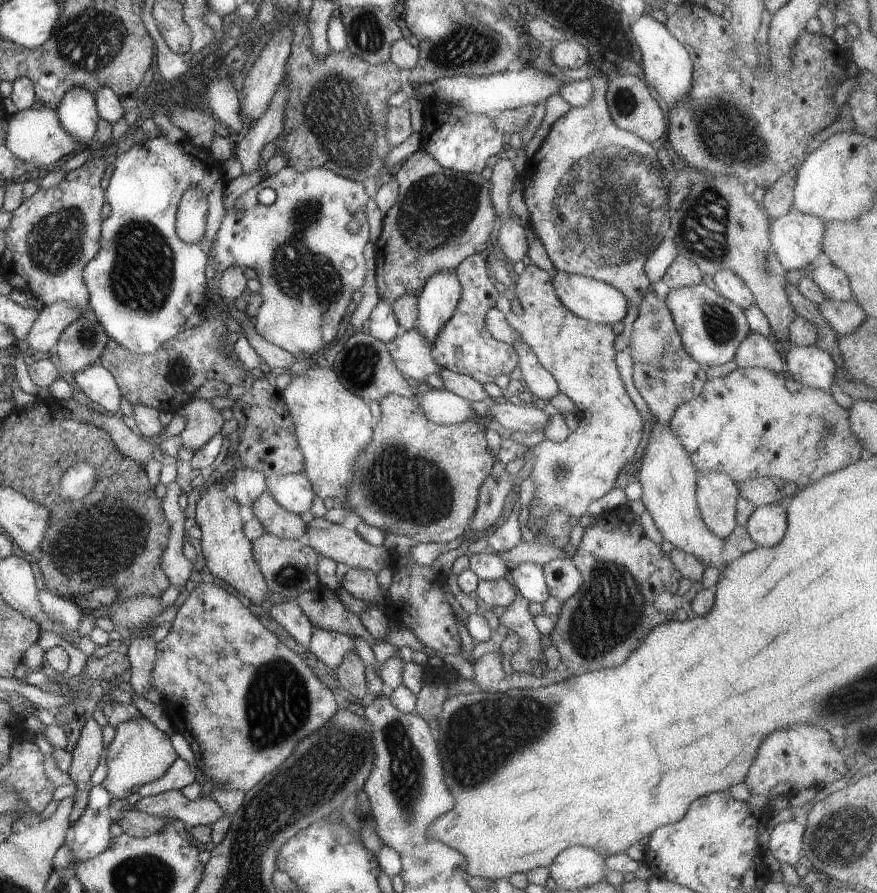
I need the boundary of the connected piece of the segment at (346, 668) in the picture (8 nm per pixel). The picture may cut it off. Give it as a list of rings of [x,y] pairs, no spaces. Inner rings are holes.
[[[350,651],[344,655],[336,668],[342,688],[348,690],[350,694],[353,694],[362,702],[366,702],[369,698],[364,675],[366,667],[358,653]]]

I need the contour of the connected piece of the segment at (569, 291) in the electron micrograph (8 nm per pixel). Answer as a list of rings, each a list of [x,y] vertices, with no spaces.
[[[558,271],[555,277],[551,279],[559,299],[564,303],[564,306],[576,316],[596,324],[609,325],[624,318],[629,302],[624,294],[612,285],[584,275],[568,274],[562,271]]]

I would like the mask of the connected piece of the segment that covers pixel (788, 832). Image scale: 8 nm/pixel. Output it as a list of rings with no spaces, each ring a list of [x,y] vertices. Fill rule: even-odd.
[[[792,821],[778,823],[770,836],[770,847],[768,852],[772,852],[775,858],[782,863],[794,866],[798,865],[798,860],[802,858],[803,834],[805,826]]]

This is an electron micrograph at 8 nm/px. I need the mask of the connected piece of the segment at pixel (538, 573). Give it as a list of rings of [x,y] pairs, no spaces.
[[[523,562],[510,568],[512,584],[528,602],[543,603],[551,595],[545,581],[544,567],[535,562]]]

